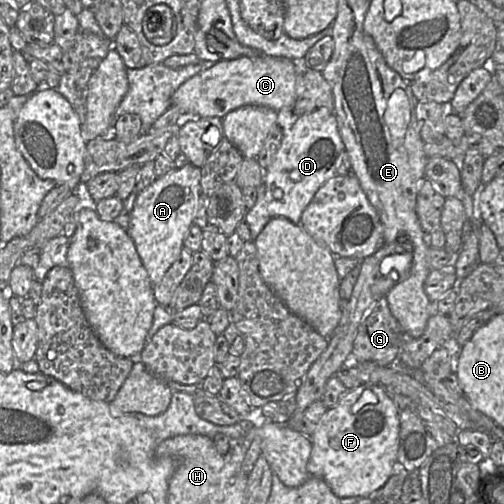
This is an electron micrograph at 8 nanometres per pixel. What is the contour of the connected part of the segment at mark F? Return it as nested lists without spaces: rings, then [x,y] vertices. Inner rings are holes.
[[[362,383],[354,389],[347,389],[337,404],[328,408],[310,436],[312,450],[307,463],[310,477],[324,480],[332,492],[341,498],[369,497],[382,488],[393,474],[398,461],[399,412],[384,388],[371,383]]]

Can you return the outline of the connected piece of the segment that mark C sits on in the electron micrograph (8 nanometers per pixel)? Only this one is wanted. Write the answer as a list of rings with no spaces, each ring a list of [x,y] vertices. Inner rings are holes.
[[[266,54],[221,60],[180,85],[171,97],[171,104],[183,109],[187,114],[220,119],[246,105],[263,106],[277,112],[282,108],[292,110],[296,100],[300,64],[301,61]]]

